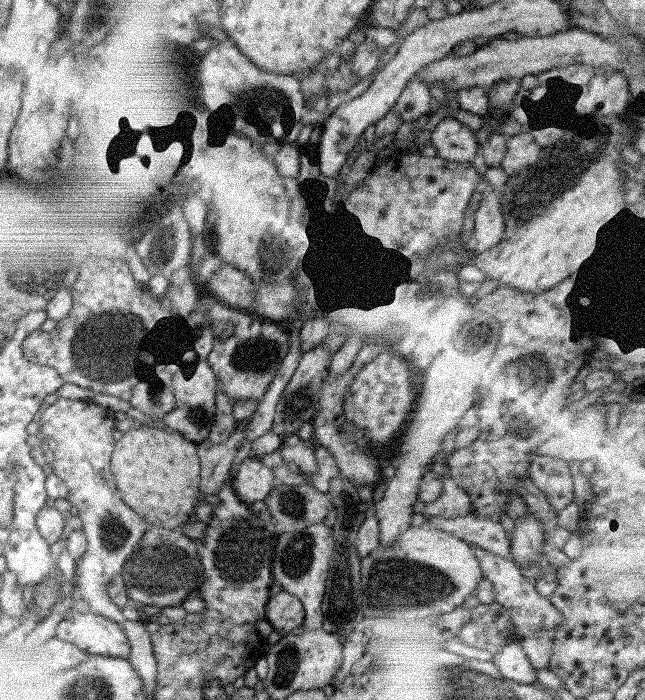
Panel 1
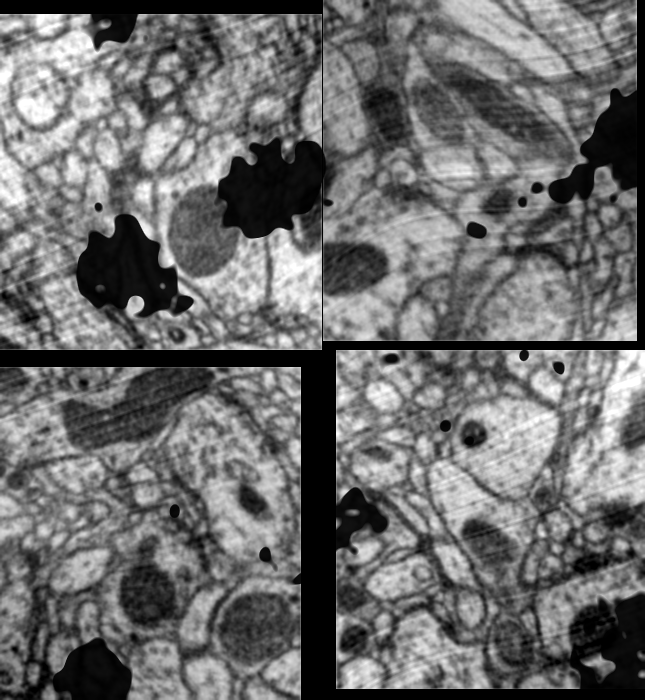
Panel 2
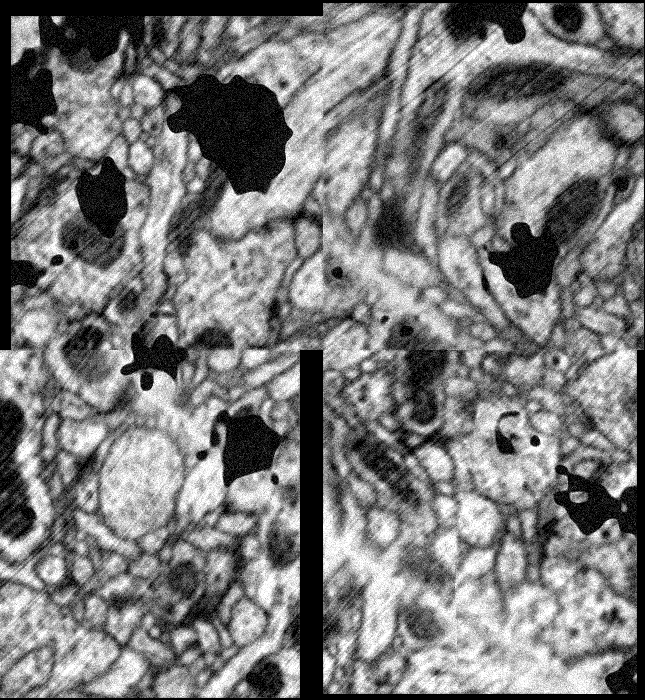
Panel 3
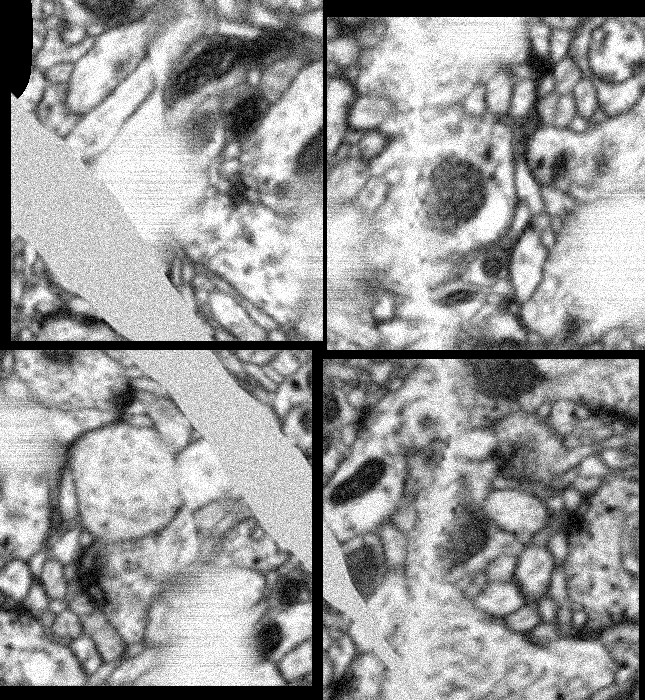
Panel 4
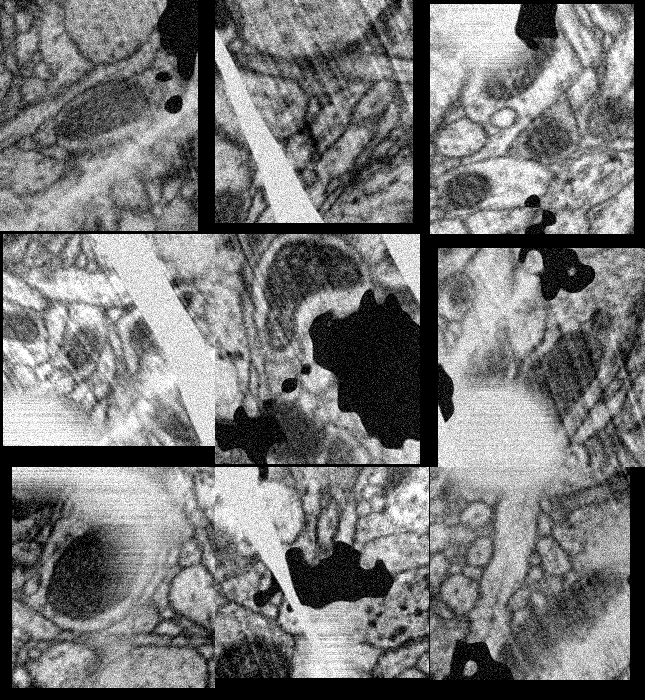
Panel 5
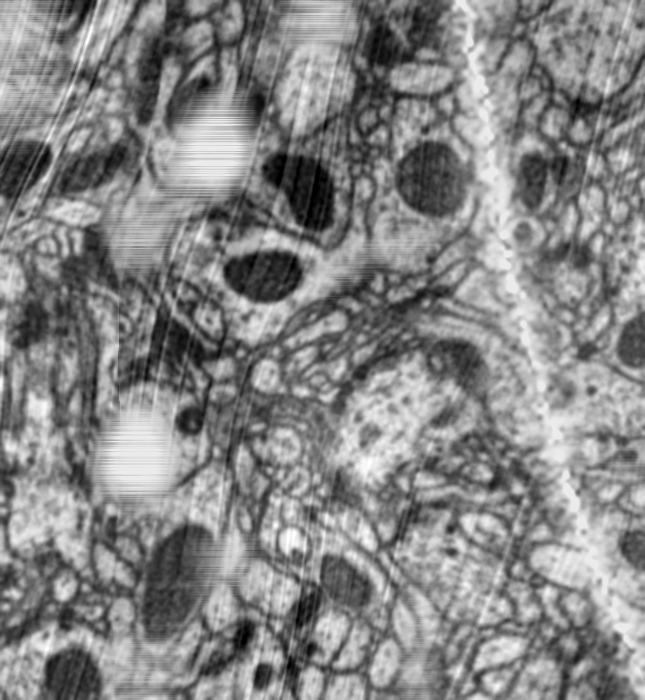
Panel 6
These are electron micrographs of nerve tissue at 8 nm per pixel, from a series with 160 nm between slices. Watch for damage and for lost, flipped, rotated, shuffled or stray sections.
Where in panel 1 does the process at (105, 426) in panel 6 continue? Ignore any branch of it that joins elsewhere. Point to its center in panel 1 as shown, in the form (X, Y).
(114, 337)

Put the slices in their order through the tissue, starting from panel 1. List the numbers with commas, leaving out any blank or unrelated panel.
1, 5, 3, 4, 2, 6

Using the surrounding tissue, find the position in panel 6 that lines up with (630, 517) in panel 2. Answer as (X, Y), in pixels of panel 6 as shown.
(31, 568)

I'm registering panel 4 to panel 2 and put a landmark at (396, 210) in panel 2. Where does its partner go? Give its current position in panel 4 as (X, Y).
(227, 211)

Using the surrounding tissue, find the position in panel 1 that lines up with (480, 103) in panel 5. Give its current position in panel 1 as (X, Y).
(288, 577)

